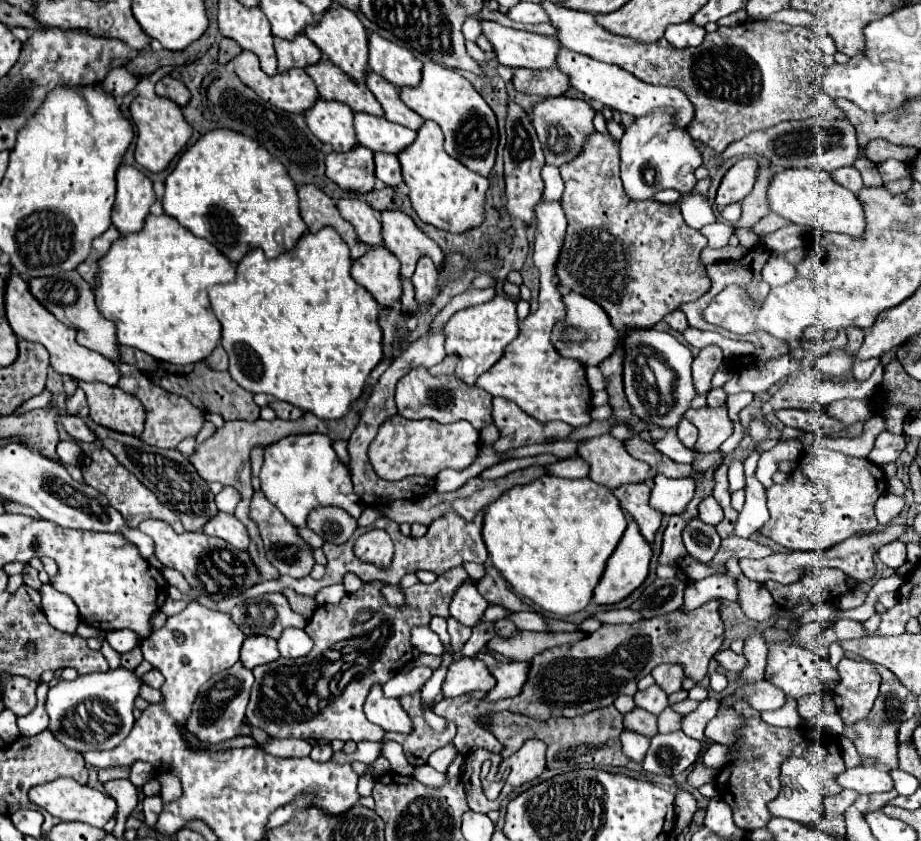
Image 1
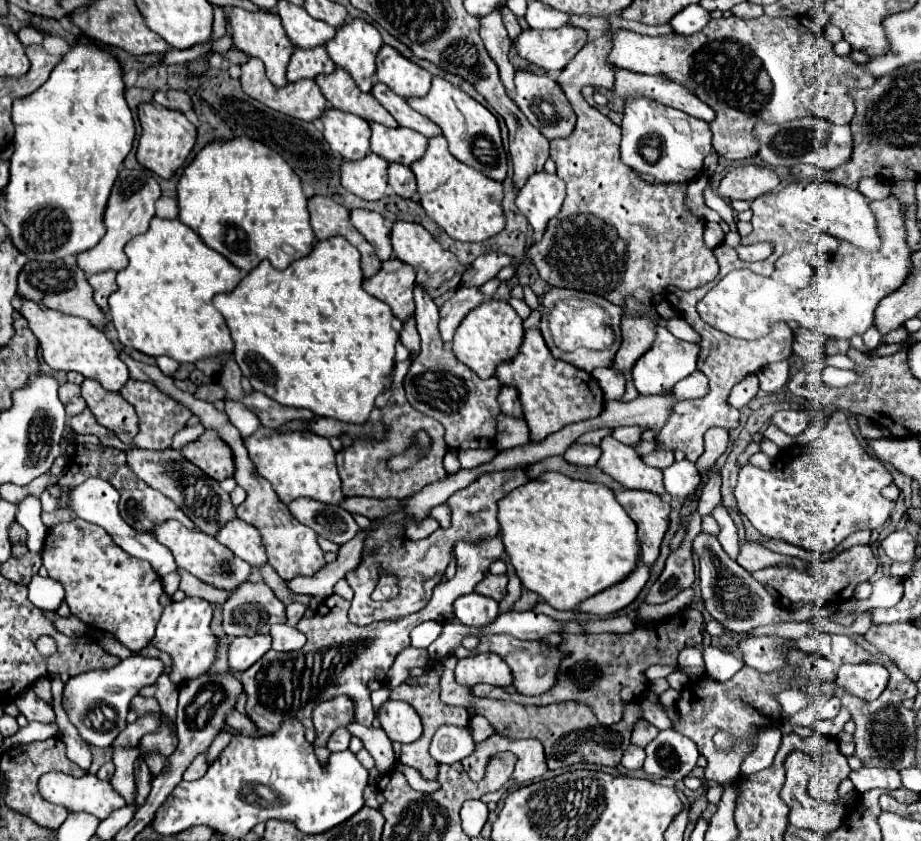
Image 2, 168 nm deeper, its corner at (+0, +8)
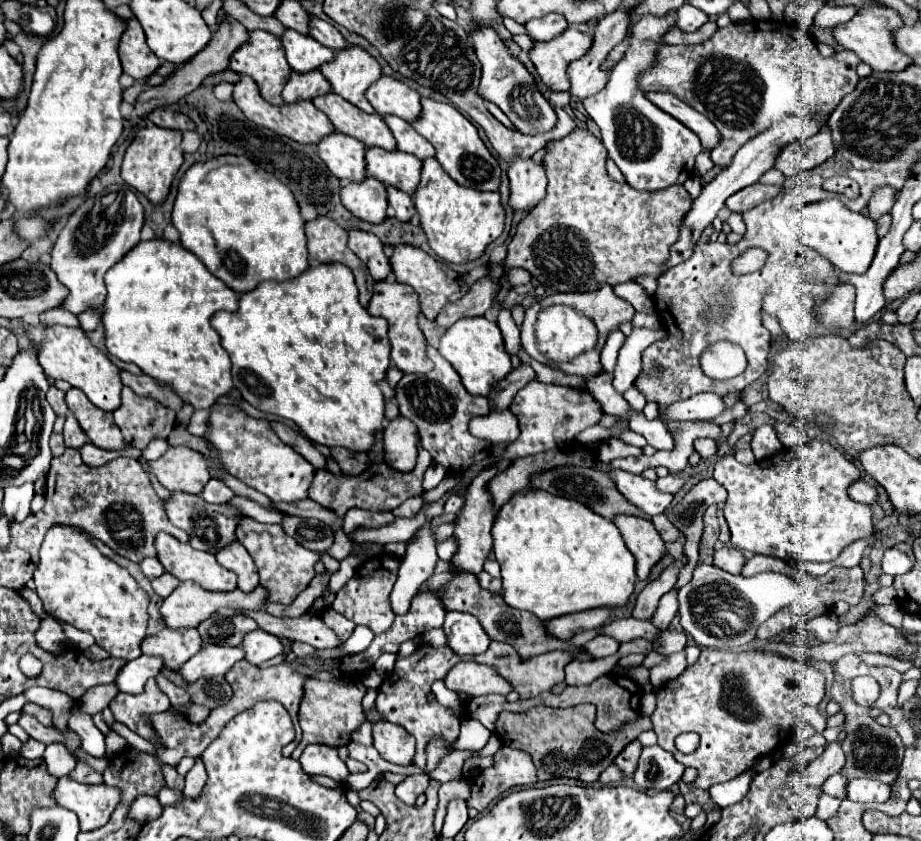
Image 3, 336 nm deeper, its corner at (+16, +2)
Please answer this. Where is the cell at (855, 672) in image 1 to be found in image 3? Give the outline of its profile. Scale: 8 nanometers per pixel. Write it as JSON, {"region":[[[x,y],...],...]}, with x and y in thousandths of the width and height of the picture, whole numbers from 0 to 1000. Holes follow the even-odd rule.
{"region":[[[947,804],[925,806],[925,828],[936,839],[947,839],[955,825],[955,816]]]}

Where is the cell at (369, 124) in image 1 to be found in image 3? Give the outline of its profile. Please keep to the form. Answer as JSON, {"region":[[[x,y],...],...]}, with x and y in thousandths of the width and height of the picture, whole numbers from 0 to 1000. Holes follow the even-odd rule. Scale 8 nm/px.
{"region":[[[410,174],[397,176],[397,207],[410,212],[419,221],[430,221],[432,226],[436,226],[441,231],[447,231],[452,219],[456,216],[456,195],[458,193],[443,181],[434,181],[434,178],[419,181],[417,176],[410,176]]]}

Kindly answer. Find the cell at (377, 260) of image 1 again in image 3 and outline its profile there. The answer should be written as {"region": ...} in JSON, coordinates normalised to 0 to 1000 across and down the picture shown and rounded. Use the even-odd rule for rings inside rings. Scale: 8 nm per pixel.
{"region":[[[413,333],[406,338],[406,350],[400,361],[400,371],[404,376],[415,376],[421,380],[421,400],[423,400],[423,411],[426,411],[426,430],[432,435],[439,445],[443,442],[465,442],[469,440],[469,430],[463,426],[460,411],[463,402],[458,392],[454,390],[454,354],[450,352],[450,342],[443,338],[430,335],[430,333]]]}

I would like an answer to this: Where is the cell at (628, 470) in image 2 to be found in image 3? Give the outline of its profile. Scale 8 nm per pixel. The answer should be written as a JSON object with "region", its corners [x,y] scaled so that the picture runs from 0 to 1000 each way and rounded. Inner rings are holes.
{"region":[[[662,556],[660,561],[662,571],[669,576],[671,585],[691,604],[695,604],[697,609],[710,614],[710,611],[719,611],[723,606],[723,602],[730,597],[730,587],[719,587],[712,583],[712,576],[706,571],[699,571],[693,564],[684,564],[671,556]]]}

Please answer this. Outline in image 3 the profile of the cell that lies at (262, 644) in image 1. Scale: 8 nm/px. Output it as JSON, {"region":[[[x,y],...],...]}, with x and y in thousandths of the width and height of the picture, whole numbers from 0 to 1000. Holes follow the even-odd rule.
{"region":[[[221,768],[208,785],[200,790],[200,794],[195,794],[195,801],[204,811],[243,804],[261,785],[265,785],[265,773],[261,768]]]}

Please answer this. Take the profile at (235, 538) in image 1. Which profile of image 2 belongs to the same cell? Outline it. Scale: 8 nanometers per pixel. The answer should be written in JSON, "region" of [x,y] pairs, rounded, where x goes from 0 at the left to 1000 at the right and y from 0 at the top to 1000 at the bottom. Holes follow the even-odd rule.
{"region":[[[254,616],[252,621],[248,621],[237,635],[235,635],[235,642],[239,647],[243,647],[245,652],[250,652],[256,661],[261,661],[265,668],[269,668],[274,675],[284,675],[289,673],[291,663],[289,663],[289,654],[284,649],[284,640],[282,640],[282,633]]]}

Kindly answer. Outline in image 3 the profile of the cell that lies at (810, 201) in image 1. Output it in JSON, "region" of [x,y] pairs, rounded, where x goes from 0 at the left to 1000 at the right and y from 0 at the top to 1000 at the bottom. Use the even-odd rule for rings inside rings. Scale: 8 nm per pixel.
{"region":[[[890,238],[875,243],[873,247],[860,250],[866,262],[864,276],[869,281],[869,288],[877,295],[888,297],[897,309],[906,314],[906,319],[921,323],[921,326],[938,326],[942,321],[942,314],[947,312],[947,304],[953,293],[953,278],[951,278],[951,264],[934,252],[921,250],[912,238]]]}

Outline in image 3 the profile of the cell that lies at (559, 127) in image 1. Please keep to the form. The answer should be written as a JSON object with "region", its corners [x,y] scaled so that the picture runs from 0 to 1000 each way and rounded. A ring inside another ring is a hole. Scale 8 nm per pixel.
{"region":[[[534,31],[515,33],[510,38],[510,43],[515,50],[517,67],[523,76],[523,95],[521,95],[523,117],[536,121],[554,140],[554,145],[558,147],[558,152],[562,157],[575,159],[575,162],[597,157],[606,143],[604,133],[597,126],[597,121],[582,105],[582,98],[580,98],[578,88],[571,83],[571,78],[549,62],[547,50],[541,45],[541,40],[534,36]]]}

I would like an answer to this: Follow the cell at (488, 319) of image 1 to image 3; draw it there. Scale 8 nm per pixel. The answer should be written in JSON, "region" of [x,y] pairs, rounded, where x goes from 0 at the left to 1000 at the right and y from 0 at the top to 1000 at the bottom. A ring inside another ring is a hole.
{"region":[[[526,376],[517,378],[499,378],[495,385],[491,385],[484,397],[478,404],[476,419],[493,435],[493,440],[499,445],[502,457],[508,466],[528,471],[530,461],[539,454],[545,452],[554,440],[554,423],[547,414],[547,402],[539,383],[528,380]]]}

